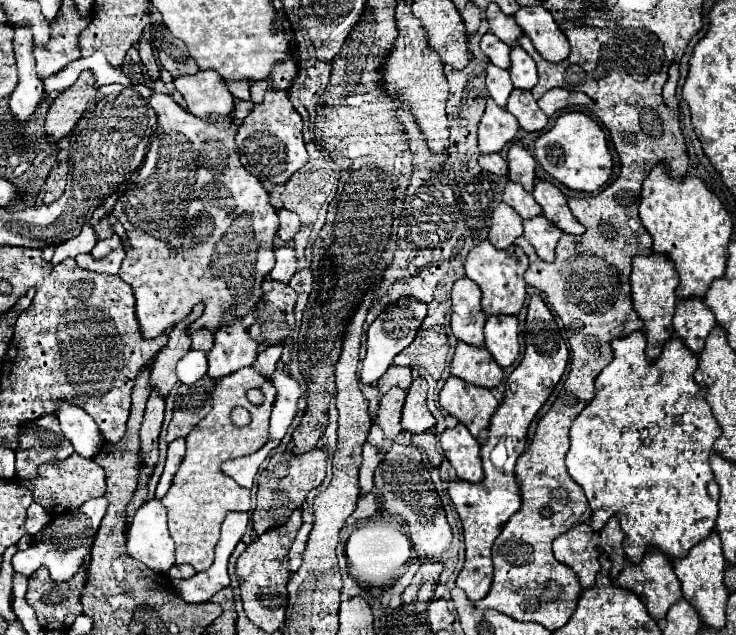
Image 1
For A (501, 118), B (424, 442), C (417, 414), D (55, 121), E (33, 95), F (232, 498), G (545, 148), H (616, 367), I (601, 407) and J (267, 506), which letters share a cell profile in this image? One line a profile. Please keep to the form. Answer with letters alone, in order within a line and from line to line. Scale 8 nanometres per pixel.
A
B
C
D
E
F
G
H I
J

